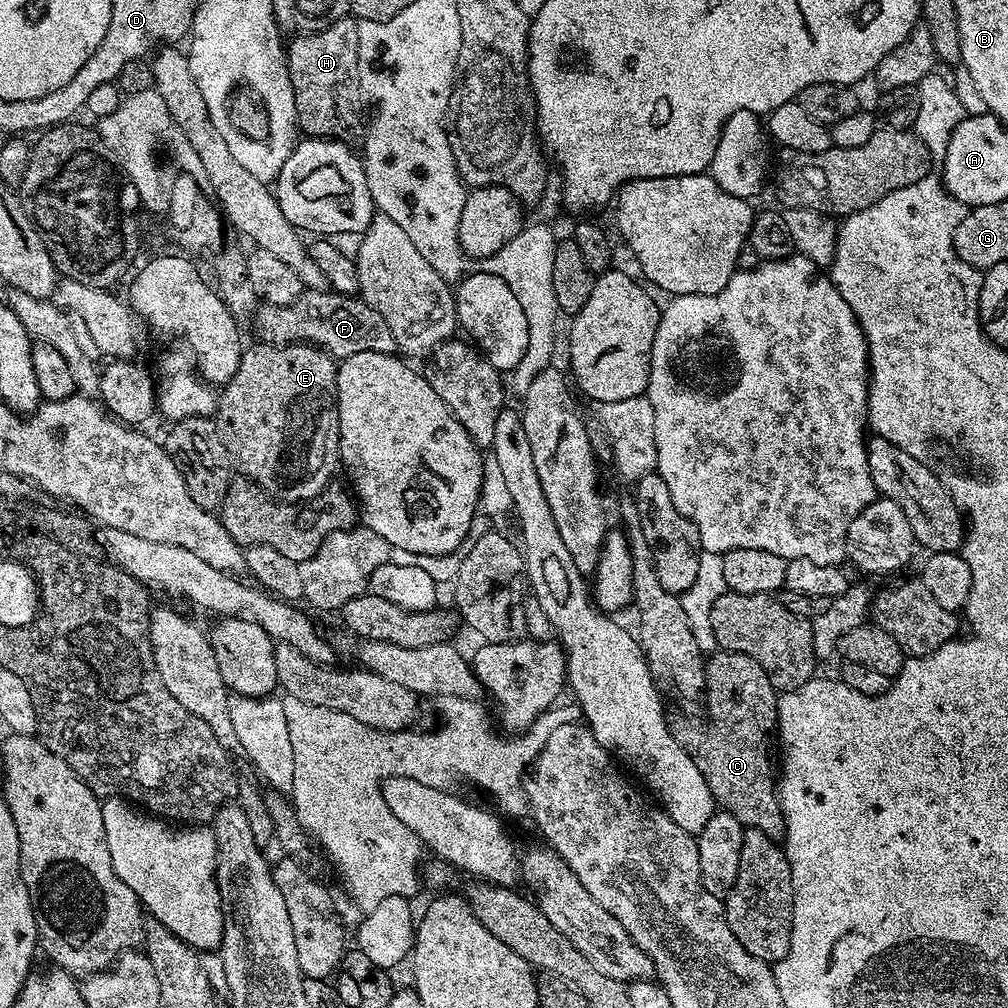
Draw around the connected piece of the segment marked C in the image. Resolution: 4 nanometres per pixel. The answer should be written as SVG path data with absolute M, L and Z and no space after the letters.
M723 650L713 651L713 656L710 655L706 660L706 700L708 696L708 725L705 728L692 728L689 732L679 733L678 739L681 744L683 744L685 750L690 754L690 758L694 758L694 766L698 766L698 770L702 770L702 778L706 778L706 786L710 786L710 794L715 798L717 805L723 811L729 812L730 814L734 814L734 818L738 818L738 822L744 825L745 828L753 828L754 830L762 830L762 834L766 834L767 836L771 836L773 838L783 837L784 834L784 811L782 810L782 806L780 805L780 790L778 787L778 764L774 759L772 761L772 752L774 756L774 737L778 732L778 725L776 723L776 701L778 699L778 690L772 683L770 682L770 678L766 674L766 670L762 670L762 666L758 666L758 662L754 662L754 658L750 658L746 654L738 654L737 652L725 652Z

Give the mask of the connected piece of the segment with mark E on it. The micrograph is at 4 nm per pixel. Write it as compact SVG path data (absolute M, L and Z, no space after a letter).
M257 342L253 348L245 347L240 354L238 370L234 370L234 378L223 385L216 402L214 419L216 429L230 454L235 471L241 476L247 476L254 481L262 491L271 496L277 502L285 504L299 504L313 500L319 496L329 484L333 483L332 476L341 467L340 462L340 419L338 418L338 406L336 405L336 369L337 361L321 348L313 347L307 343L290 344L287 347L273 346L268 342Z

